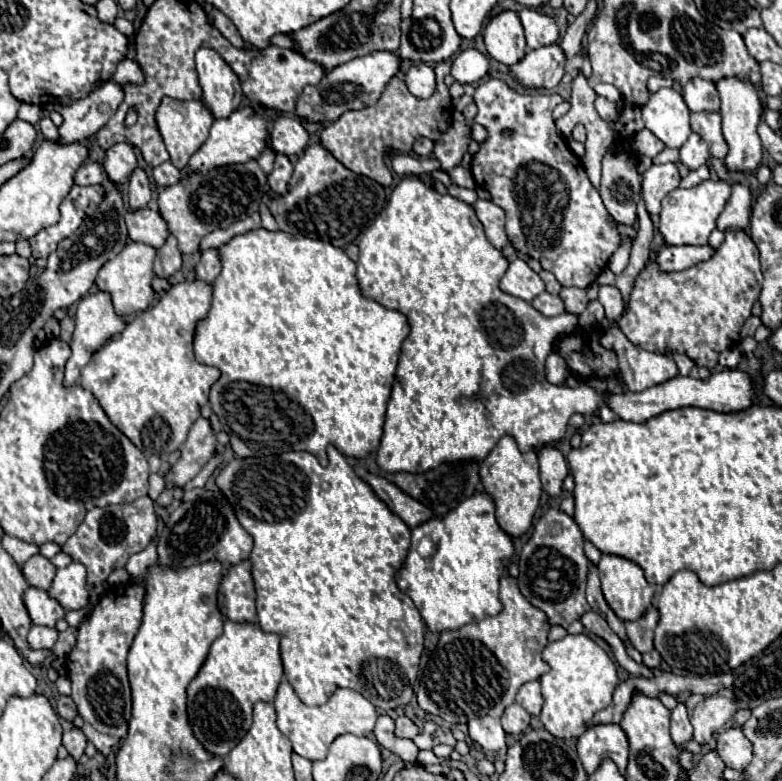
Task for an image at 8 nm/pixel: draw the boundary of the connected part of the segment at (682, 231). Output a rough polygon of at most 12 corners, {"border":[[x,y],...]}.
{"border":[[707,179],[663,199],[667,245],[705,245],[731,195]]}

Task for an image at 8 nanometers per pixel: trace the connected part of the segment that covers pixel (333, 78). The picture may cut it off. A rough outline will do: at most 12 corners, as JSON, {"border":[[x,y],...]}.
{"border":[[373,51],[305,87],[295,113],[335,121],[369,107],[401,69],[401,57]]}

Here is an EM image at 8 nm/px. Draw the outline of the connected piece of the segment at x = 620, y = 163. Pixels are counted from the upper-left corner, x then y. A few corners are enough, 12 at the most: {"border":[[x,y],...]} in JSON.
{"border":[[603,157],[601,199],[621,225],[637,221],[635,159]]}

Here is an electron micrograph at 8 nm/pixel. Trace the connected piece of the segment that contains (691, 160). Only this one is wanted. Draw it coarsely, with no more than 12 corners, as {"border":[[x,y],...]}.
{"border":[[691,133],[679,149],[683,165],[697,169],[709,161],[709,147]]}

